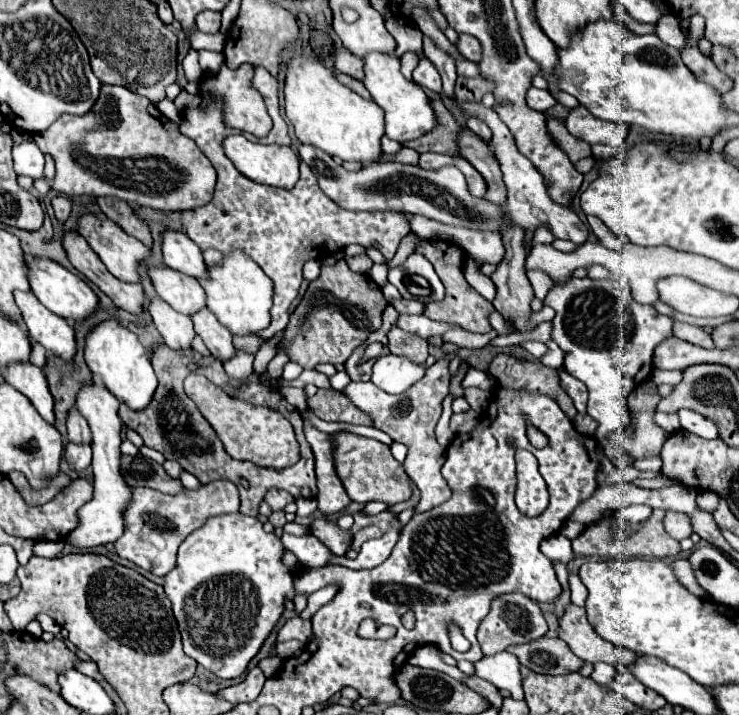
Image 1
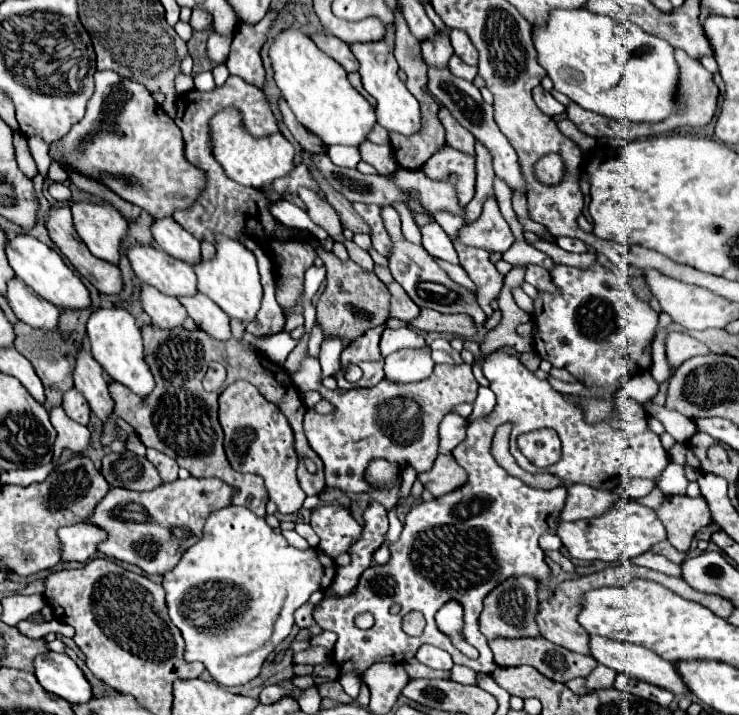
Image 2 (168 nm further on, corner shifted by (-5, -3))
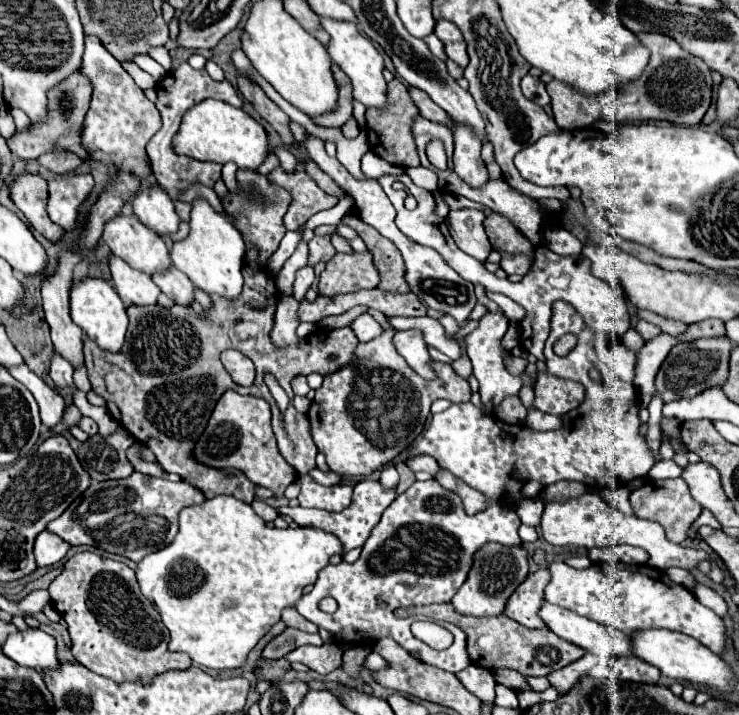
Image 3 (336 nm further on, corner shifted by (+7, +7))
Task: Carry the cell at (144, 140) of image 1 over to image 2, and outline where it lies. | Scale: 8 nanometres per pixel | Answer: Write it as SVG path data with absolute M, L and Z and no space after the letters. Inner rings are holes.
M112 70L94 74L94 94L88 102L86 116L76 126L72 126L72 130L60 142L50 144L50 156L76 170L82 170L82 174L88 174L90 178L96 178L98 182L112 188L120 198L140 206L154 218L172 216L172 210L192 206L196 190L202 190L204 186L204 176L200 170L184 162L184 140L174 120L154 102L146 86Z

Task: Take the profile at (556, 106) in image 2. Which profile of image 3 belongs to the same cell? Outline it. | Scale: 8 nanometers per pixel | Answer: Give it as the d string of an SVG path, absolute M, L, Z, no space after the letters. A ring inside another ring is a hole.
M530 74L522 78L522 92L524 92L524 96L526 96L528 100L536 102L538 106L546 106L546 104L550 104L550 96L548 96L544 84L542 84L538 78L530 76Z

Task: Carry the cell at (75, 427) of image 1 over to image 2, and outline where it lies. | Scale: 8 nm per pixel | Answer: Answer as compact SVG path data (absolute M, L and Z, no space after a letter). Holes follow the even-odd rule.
M70 388L66 394L64 394L64 402L62 402L66 414L80 422L80 424L88 424L88 418L90 418L90 406L86 402L86 398L76 390L76 388Z

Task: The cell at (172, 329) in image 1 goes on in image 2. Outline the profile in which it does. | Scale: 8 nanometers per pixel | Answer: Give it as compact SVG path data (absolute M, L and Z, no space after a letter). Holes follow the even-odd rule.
M154 286L140 288L140 304L142 304L144 312L152 318L152 324L156 324L160 328L182 326L188 316L184 306L176 298L162 294Z

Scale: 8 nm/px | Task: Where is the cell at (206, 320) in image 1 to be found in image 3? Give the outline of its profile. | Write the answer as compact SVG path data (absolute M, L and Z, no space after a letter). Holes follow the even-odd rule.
M170 268L168 272L164 272L160 276L152 276L152 280L178 306L192 308L192 302L194 302L194 284L190 282L190 278L186 274L182 274L176 268Z

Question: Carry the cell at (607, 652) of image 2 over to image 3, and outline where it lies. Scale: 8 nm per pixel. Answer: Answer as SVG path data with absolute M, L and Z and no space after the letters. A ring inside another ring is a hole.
M544 604L540 610L546 626L560 638L592 652L596 656L634 656L628 634L602 626L594 620L582 618L570 610L554 604Z

